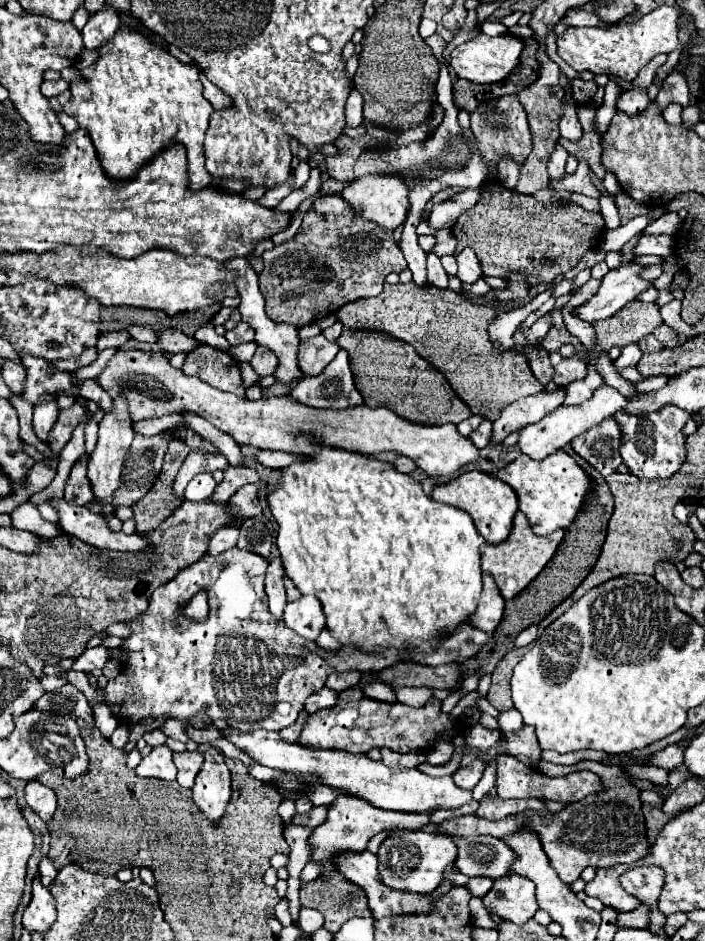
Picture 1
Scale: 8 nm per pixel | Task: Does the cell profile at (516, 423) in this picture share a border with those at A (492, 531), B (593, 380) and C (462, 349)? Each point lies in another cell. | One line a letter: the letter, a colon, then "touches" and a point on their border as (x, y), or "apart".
A: apart
B: touches (565, 395)
C: touches (516, 400)

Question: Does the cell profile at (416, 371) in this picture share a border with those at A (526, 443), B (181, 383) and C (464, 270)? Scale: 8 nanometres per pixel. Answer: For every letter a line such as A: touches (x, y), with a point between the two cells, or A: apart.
A: apart
B: touches (406, 418)
C: apart

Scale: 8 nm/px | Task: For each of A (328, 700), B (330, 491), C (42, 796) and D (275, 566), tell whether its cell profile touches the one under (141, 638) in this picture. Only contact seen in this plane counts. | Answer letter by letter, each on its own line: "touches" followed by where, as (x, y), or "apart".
A: touches (309, 696)
B: touches (372, 653)
C: apart
D: touches (266, 594)

